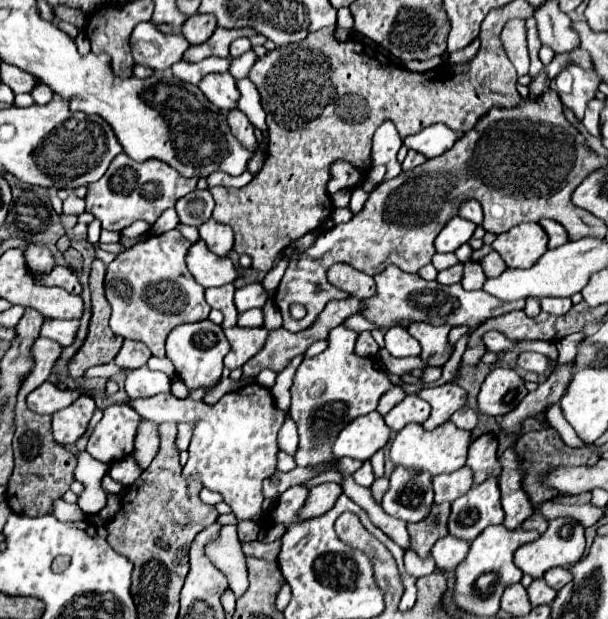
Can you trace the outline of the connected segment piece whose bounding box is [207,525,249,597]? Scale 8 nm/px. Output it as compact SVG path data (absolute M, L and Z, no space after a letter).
M225 525L219 537L207 545L207 555L225 573L235 597L241 597L249 587L249 579L245 553L241 549L241 543L237 541L237 527Z

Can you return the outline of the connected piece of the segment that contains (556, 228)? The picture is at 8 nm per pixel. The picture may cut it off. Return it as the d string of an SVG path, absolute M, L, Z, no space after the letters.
M541 219L539 225L543 227L543 231L549 237L549 249L555 249L559 245L565 245L565 229L561 229L561 225L557 225L557 221L549 221L549 219Z

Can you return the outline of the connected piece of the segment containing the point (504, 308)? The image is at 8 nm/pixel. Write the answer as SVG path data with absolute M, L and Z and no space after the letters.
M391 265L389 269L385 269L385 273L379 273L375 277L377 283L377 293L371 299L365 299L365 313L363 317L377 323L383 331L393 327L393 325L401 325L407 327L413 321L425 321L429 325L467 325L467 327L475 327L477 323L491 319L491 317L499 317L517 309L525 309L525 299L519 301L499 301L497 297L491 297L485 291L465 291L459 283L455 285L437 285L437 281L425 281L419 275L411 275L405 273L401 269L397 269L395 265Z

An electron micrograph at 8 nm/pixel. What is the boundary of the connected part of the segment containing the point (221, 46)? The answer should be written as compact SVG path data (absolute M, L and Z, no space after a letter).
M217 27L215 33L209 37L209 41L201 43L201 45L191 45L185 55L183 55L183 61L201 61L201 59L207 59L211 55L215 57L229 57L229 43L237 37L251 37L251 35L257 35L253 33L253 29L221 29Z

